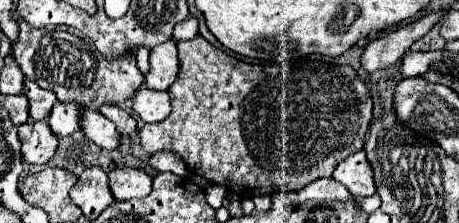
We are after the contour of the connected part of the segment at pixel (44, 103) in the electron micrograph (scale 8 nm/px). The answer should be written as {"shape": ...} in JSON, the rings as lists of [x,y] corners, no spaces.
{"shape":[[[25,80],[23,94],[29,98],[29,118],[31,118],[31,122],[47,118],[53,104],[57,102],[53,92],[47,92],[47,90],[39,88],[33,80]]]}

